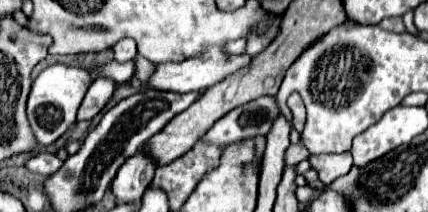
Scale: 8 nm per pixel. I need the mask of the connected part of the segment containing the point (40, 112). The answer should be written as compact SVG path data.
M134 60L132 62L126 62L126 64L120 64L120 62L108 62L104 66L98 66L96 70L82 70L82 68L74 68L74 66L64 66L64 64L54 64L54 66L48 66L44 68L38 78L34 80L32 84L32 90L28 94L28 104L26 104L26 114L28 114L28 122L30 122L30 128L38 140L38 144L52 144L54 140L58 140L74 122L76 122L76 112L78 112L78 106L88 90L88 86L100 78L100 76L106 76L106 78L112 78L114 82L122 84L126 80L130 80L134 74Z

